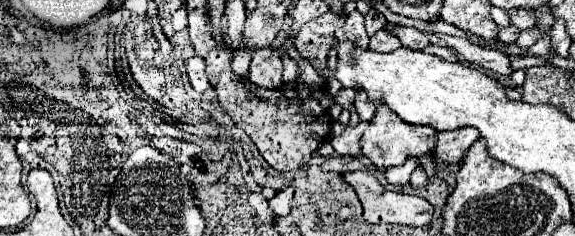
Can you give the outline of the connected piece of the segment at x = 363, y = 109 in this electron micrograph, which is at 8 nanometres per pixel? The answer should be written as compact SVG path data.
M358 92L358 94L356 94L356 100L354 100L354 106L356 106L356 110L358 110L358 116L368 122L368 120L374 116L374 112L376 112L378 102L368 102L366 94Z

